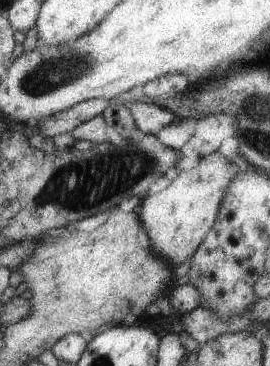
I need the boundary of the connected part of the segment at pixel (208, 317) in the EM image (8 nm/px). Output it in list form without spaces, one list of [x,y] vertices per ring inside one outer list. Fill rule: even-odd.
[[[195,307],[188,315],[179,318],[179,328],[184,330],[197,340],[198,344],[206,343],[225,332],[243,331],[253,329],[250,324],[250,312],[243,313],[240,317],[231,317],[229,320],[217,318],[214,314],[203,307]]]

